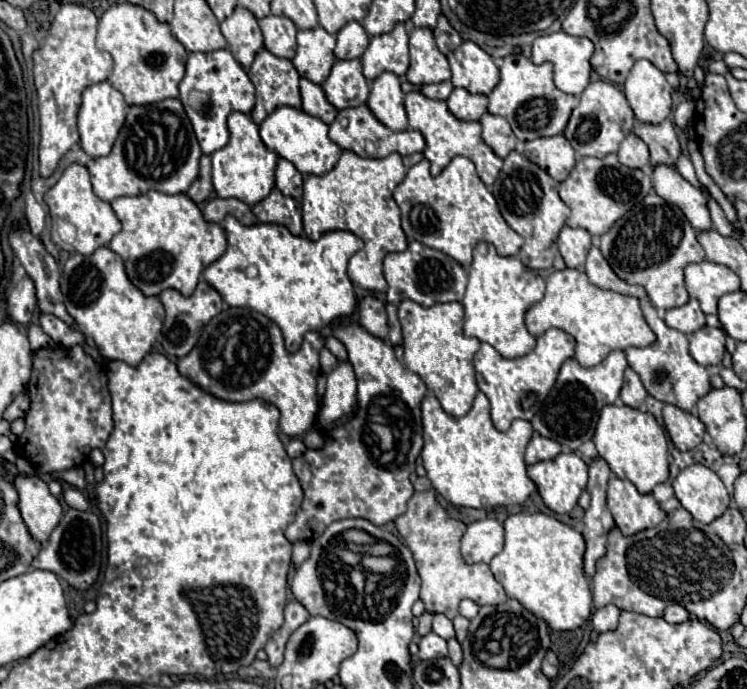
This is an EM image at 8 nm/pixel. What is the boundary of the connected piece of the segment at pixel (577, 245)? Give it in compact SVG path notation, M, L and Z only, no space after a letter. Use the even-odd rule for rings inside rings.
M563 227L557 239L557 247L561 257L565 259L567 267L581 267L587 259L587 253L593 245L593 237L585 229L573 229L573 227Z

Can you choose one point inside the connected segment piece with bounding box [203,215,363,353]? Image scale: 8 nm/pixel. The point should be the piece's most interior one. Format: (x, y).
(301, 284)

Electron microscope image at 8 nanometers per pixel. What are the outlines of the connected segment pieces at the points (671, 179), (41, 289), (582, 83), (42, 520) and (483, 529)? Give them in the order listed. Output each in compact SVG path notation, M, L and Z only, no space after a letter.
M655 167L653 169L653 179L655 179L655 191L661 195L667 203L677 205L689 223L693 225L695 231L703 233L713 229L713 221L709 215L709 207L705 203L705 195L695 189L691 183L687 183L675 167Z
M15 231L9 235L9 243L25 267L27 275L33 279L37 289L37 305L41 313L53 313L73 329L77 329L75 319L67 313L63 305L63 295L59 291L59 267L55 259L45 251L29 231Z
M565 31L537 37L533 43L531 61L541 65L545 61L555 67L555 83L561 91L581 95L589 85L593 43L587 37L573 37Z
M37 475L17 477L15 487L19 493L19 511L31 537L39 543L45 543L53 527L57 527L63 517L57 497L51 495L45 481L41 481Z
M481 519L467 525L461 539L465 563L489 563L503 547L503 525L495 519Z

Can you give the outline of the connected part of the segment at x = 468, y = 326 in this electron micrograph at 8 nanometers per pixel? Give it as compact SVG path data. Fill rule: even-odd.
M477 243L473 249L473 263L469 267L469 283L463 297L465 323L463 331L467 337L477 337L489 343L505 359L527 355L535 347L535 337L529 335L523 319L525 311L537 303L545 293L543 277L527 269L519 257L503 257L491 243Z

